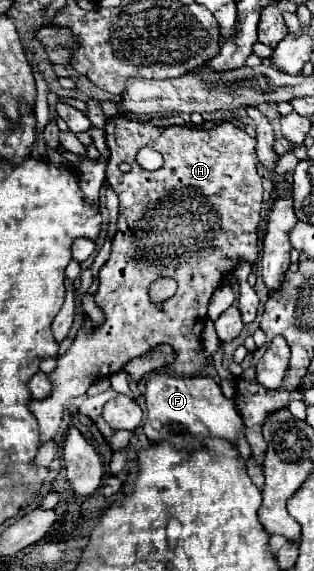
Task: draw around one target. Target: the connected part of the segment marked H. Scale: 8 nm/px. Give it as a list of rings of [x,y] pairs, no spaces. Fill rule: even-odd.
[[[113,117],[113,119],[109,119],[107,125],[105,125],[105,137],[107,137],[107,147],[109,147],[109,151],[111,151],[111,155],[109,155],[109,165],[107,165],[107,181],[109,181],[109,185],[113,187],[113,191],[117,193],[117,197],[119,197],[117,233],[115,233],[113,239],[111,239],[111,255],[109,255],[107,263],[105,263],[105,265],[101,267],[101,271],[99,271],[99,289],[97,289],[97,293],[95,293],[95,303],[97,303],[97,307],[103,311],[105,321],[103,321],[101,325],[95,325],[91,331],[87,331],[85,325],[81,325],[81,329],[77,331],[77,337],[73,339],[73,345],[67,349],[65,355],[61,355],[61,357],[57,359],[55,371],[49,375],[49,379],[51,379],[51,383],[53,383],[53,393],[51,393],[51,397],[41,399],[41,401],[31,401],[31,403],[29,403],[31,413],[33,413],[35,419],[39,421],[41,443],[45,443],[45,441],[49,441],[49,439],[55,437],[55,433],[57,433],[57,429],[59,429],[59,425],[61,425],[63,409],[65,409],[65,405],[67,405],[73,397],[85,395],[87,387],[89,387],[93,381],[105,379],[105,377],[117,373],[119,369],[123,369],[123,365],[125,365],[127,361],[131,361],[131,359],[135,359],[135,357],[139,357],[139,355],[145,355],[147,351],[155,349],[155,347],[161,345],[161,343],[169,343],[169,345],[173,347],[173,351],[175,351],[175,359],[173,359],[173,363],[169,365],[169,371],[171,371],[171,373],[175,373],[175,375],[197,375],[197,373],[205,367],[205,363],[207,363],[207,355],[205,355],[203,345],[201,345],[201,331],[203,331],[205,317],[207,317],[207,303],[209,303],[209,297],[211,297],[213,291],[221,285],[221,281],[223,281],[227,275],[231,275],[231,273],[235,271],[235,267],[237,267],[239,263],[247,261],[247,263],[255,265],[257,259],[259,259],[257,223],[259,223],[259,219],[261,219],[259,213],[261,213],[263,187],[261,187],[259,173],[257,173],[257,155],[255,155],[255,143],[257,143],[257,141],[255,141],[253,137],[249,137],[245,131],[237,129],[235,125],[231,125],[231,123],[227,123],[227,121],[223,121],[223,123],[215,125],[213,129],[205,131],[205,129],[189,129],[189,127],[179,127],[179,125],[155,127],[151,121],[131,121],[131,119],[125,119],[125,117]],[[141,147],[151,147],[151,149],[155,149],[155,151],[159,151],[159,153],[163,155],[163,167],[157,169],[157,171],[145,171],[143,167],[139,167],[139,165],[135,163],[135,153],[137,153],[137,149],[141,149]],[[121,163],[129,163],[129,165],[131,165],[131,171],[127,171],[127,173],[119,171],[119,165],[121,165]],[[159,277],[173,277],[173,279],[177,281],[177,293],[175,293],[171,299],[167,299],[161,309],[159,309],[159,307],[151,301],[151,297],[149,297],[149,287],[151,287],[151,283],[153,283],[155,279],[159,279]]]

